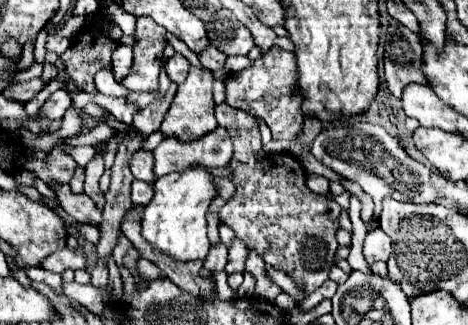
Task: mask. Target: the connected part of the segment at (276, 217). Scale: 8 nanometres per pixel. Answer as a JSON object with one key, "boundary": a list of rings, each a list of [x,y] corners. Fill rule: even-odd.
{"boundary":[[[228,104],[216,106],[216,116],[218,124],[230,132],[234,142],[234,154],[228,168],[236,186],[234,196],[218,212],[220,220],[236,232],[236,238],[240,238],[248,250],[260,254],[268,266],[278,268],[288,276],[302,276],[298,288],[306,294],[314,292],[328,280],[328,272],[334,264],[334,252],[339,246],[336,232],[340,226],[340,206],[330,198],[314,194],[306,186],[306,172],[292,154],[280,152],[264,158],[256,156],[256,150],[262,148],[262,140],[254,116]]]}

